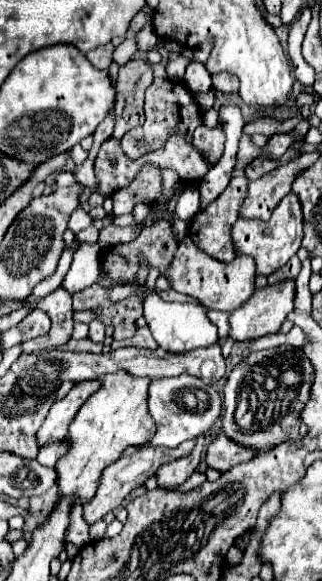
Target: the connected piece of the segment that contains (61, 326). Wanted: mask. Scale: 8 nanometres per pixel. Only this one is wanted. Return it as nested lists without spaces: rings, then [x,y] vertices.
[[[57,287],[53,293],[37,299],[29,296],[26,302],[36,309],[43,309],[51,319],[52,326],[47,337],[37,337],[33,341],[21,341],[23,353],[41,353],[47,347],[57,347],[61,343],[67,343],[71,339],[73,329],[73,309],[71,309],[71,293],[67,293],[63,287]]]

